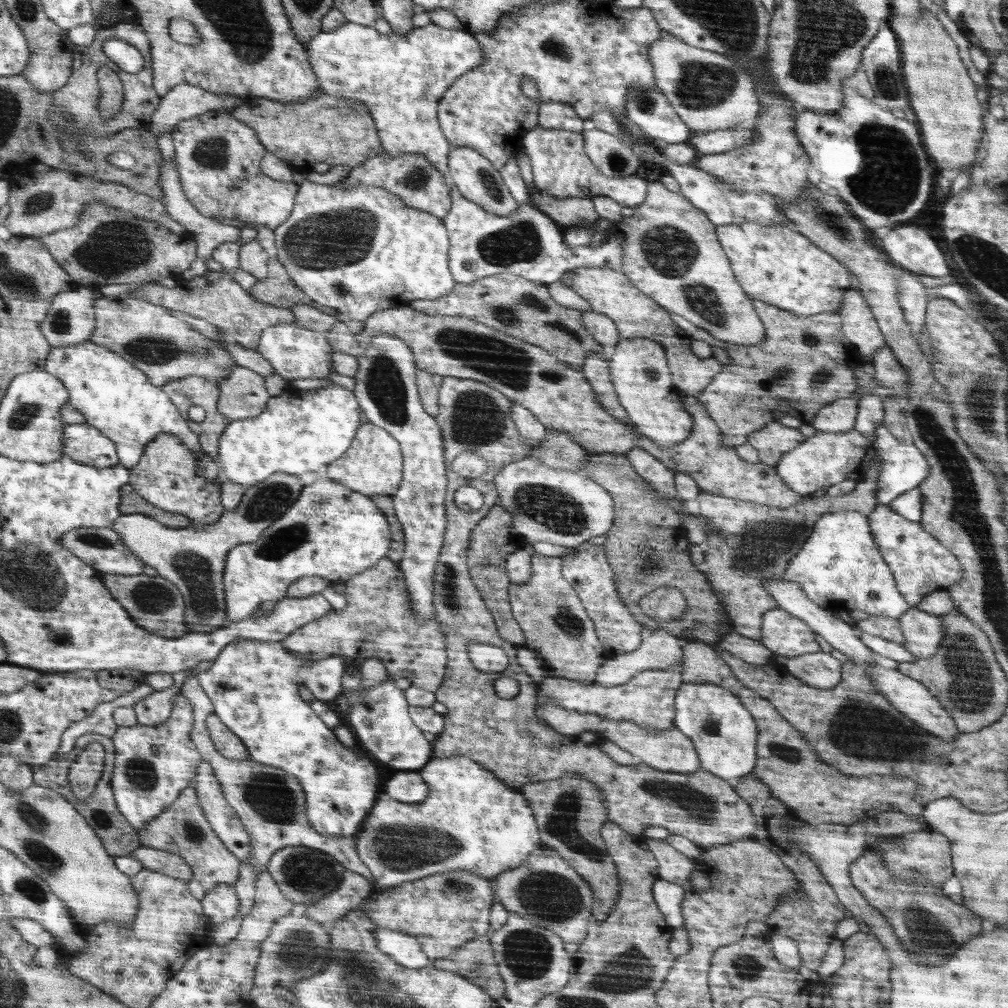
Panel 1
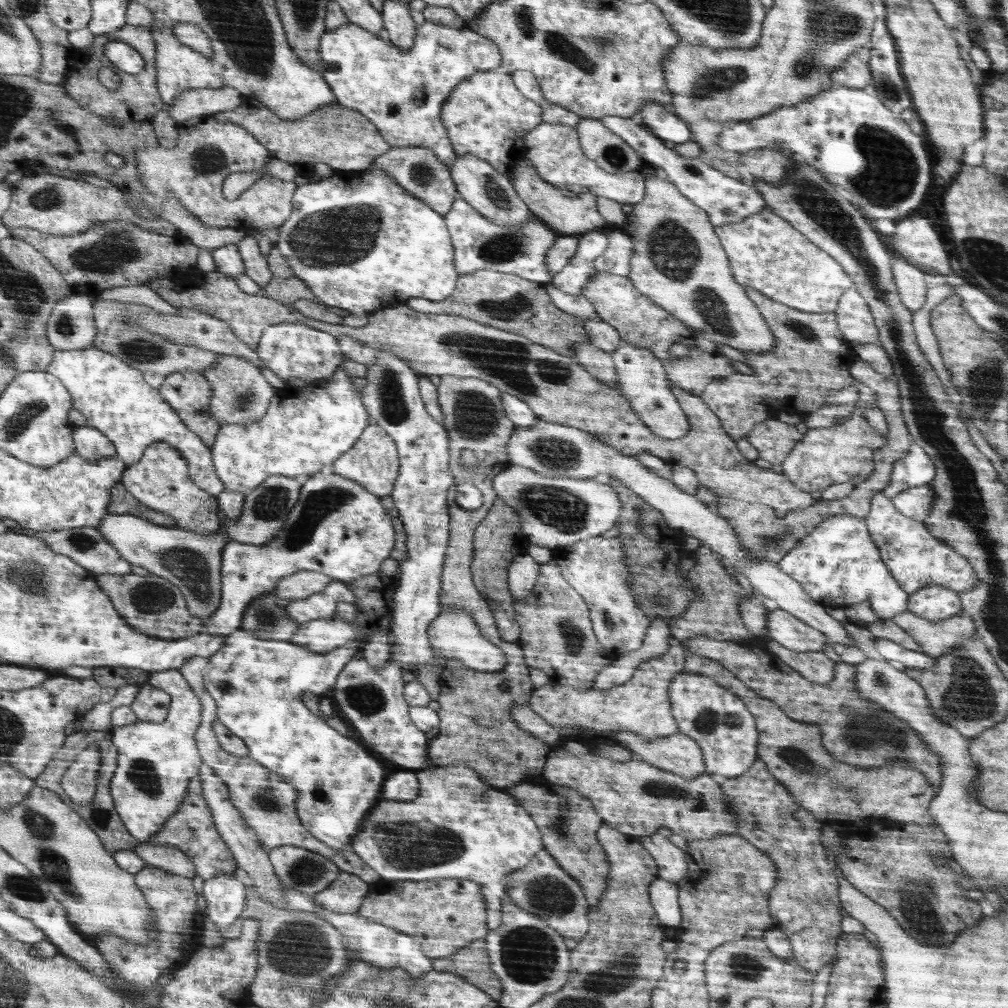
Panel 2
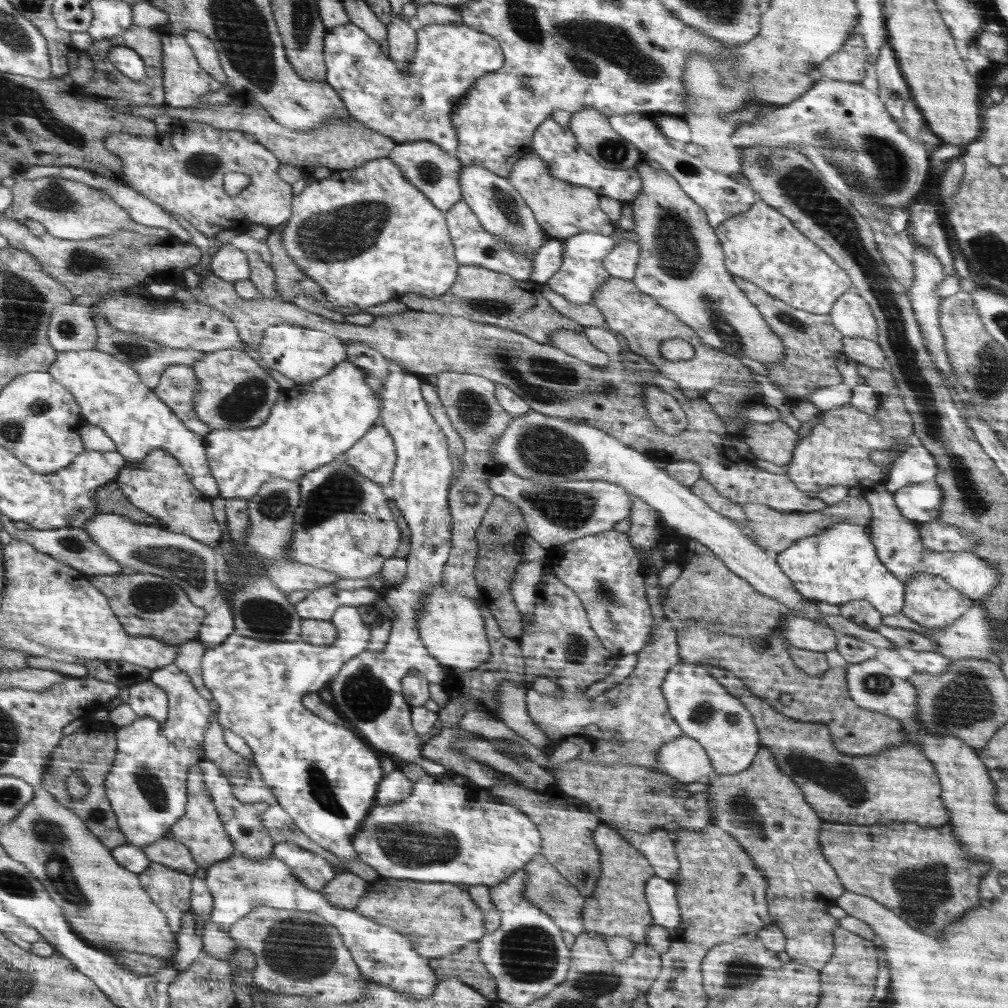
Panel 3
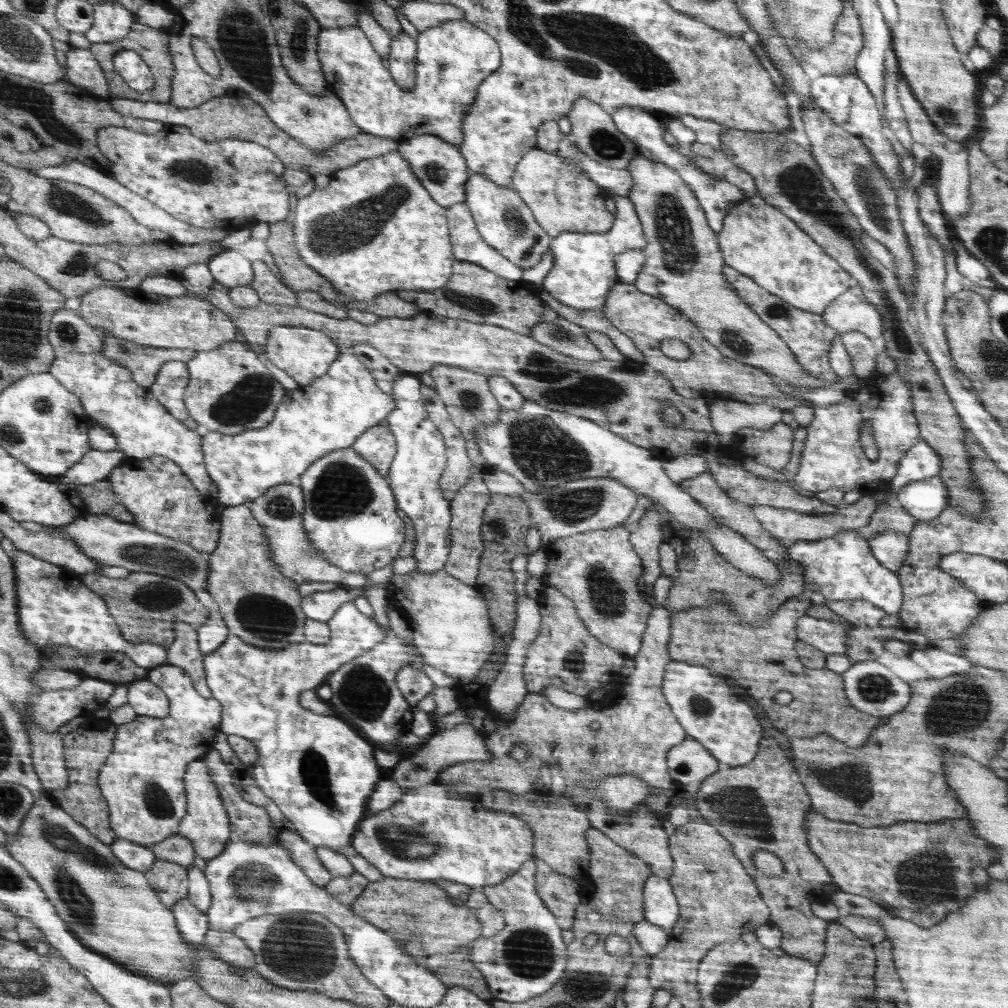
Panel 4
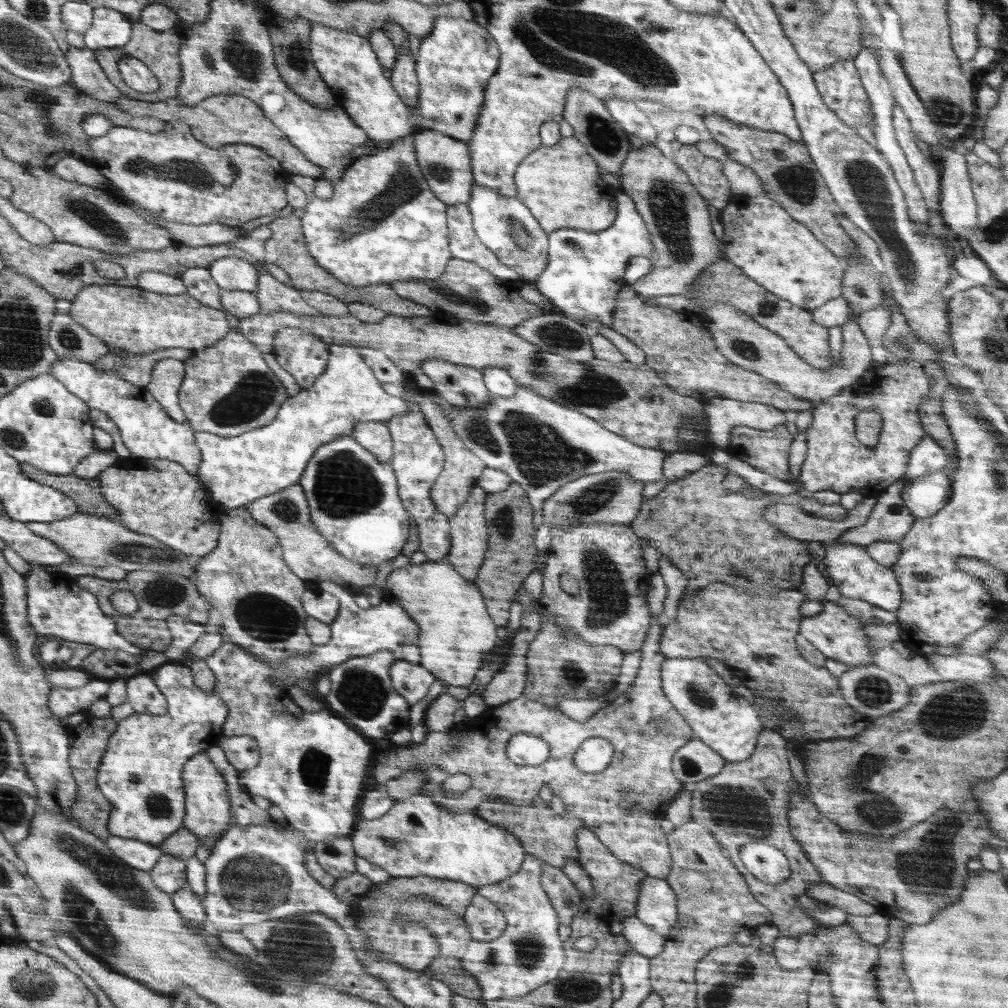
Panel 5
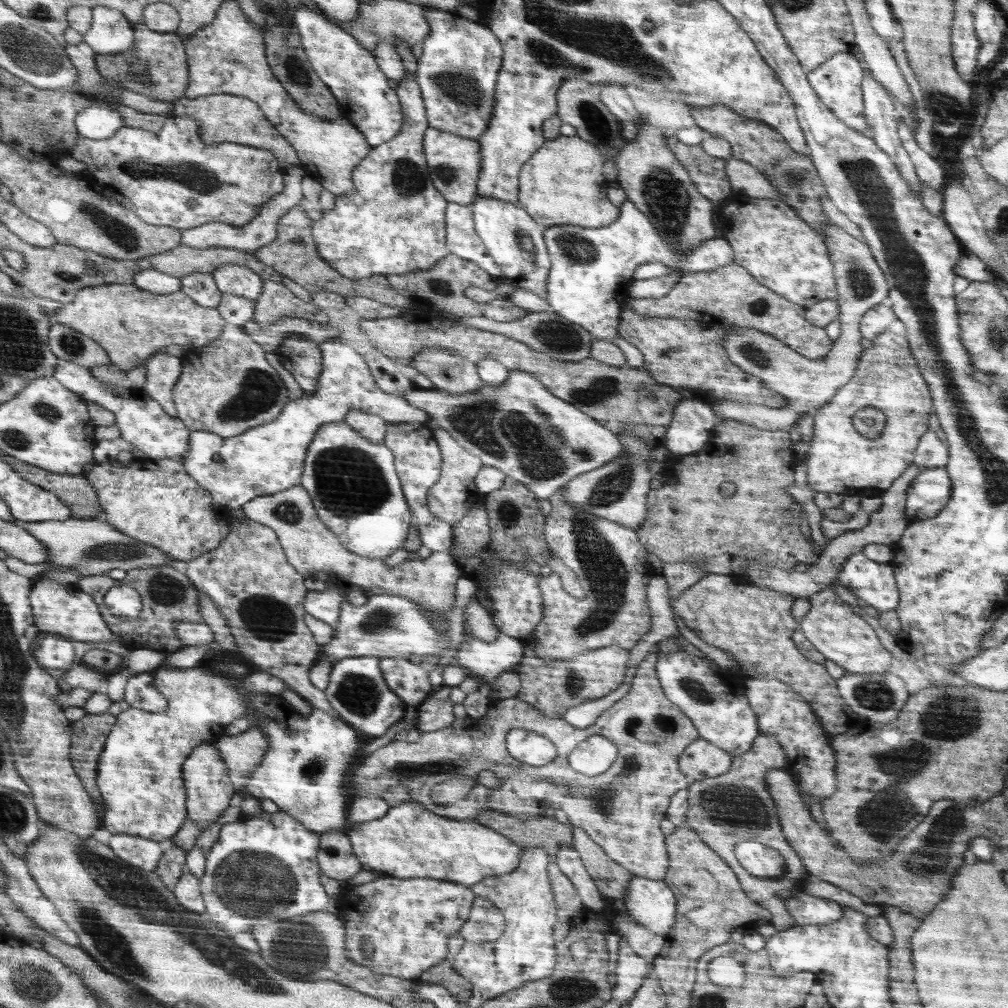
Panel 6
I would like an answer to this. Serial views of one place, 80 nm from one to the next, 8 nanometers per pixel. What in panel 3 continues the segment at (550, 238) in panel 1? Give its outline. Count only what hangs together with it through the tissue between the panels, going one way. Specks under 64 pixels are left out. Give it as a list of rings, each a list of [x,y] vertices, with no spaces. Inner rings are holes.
[[[463,200],[447,210],[446,219],[459,266],[480,266],[487,270],[508,274],[518,281],[530,281],[535,256],[519,252],[511,248],[511,244],[507,244],[505,240],[501,240],[495,234],[489,234],[487,230],[484,230],[478,215]],[[615,232],[614,238],[616,238],[616,245],[603,262],[604,270],[607,270],[612,277],[632,281],[636,272],[636,265],[638,265],[641,257],[639,244],[623,240]]]

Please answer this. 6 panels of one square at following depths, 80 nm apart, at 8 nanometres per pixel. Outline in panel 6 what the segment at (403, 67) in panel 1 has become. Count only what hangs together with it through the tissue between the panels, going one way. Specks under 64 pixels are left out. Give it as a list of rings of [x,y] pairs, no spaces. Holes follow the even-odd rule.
[[[298,2],[296,10],[293,12],[292,21],[297,26],[302,48],[306,50],[307,57],[310,59],[312,67],[317,74],[331,89],[342,110],[342,116],[350,119],[364,135],[367,142],[372,147],[383,145],[402,132],[405,122],[405,114],[398,98],[394,92],[386,92],[384,88],[384,76],[378,66],[378,60],[374,53],[368,51],[349,31],[340,26],[332,24],[326,18],[313,11],[305,2]],[[422,7],[430,34],[422,42],[423,53],[414,72],[423,91],[427,121],[430,128],[478,139],[487,132],[494,112],[495,88],[503,67],[503,43],[492,26],[474,22],[464,13]]]

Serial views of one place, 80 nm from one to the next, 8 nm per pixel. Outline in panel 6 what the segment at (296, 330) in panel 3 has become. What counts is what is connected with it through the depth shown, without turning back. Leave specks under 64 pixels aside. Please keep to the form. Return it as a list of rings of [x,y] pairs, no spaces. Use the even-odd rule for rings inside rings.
[[[292,335],[284,339],[284,343],[279,350],[274,352],[280,360],[280,364],[290,371],[300,388],[305,390],[305,394],[314,394],[319,385],[321,365],[320,345],[314,343],[314,340],[304,337]]]

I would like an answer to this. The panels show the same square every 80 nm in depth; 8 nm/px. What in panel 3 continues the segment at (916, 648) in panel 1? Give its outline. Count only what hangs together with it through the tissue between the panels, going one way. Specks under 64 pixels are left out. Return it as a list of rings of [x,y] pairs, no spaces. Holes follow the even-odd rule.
[[[974,605],[966,614],[963,614],[956,622],[946,628],[924,628],[917,622],[906,618],[901,612],[890,616],[882,615],[882,623],[888,626],[913,630],[931,638],[937,644],[939,655],[953,659],[976,659],[993,662],[999,669],[1002,668],[1001,660],[993,651],[993,626],[985,613],[985,610]]]

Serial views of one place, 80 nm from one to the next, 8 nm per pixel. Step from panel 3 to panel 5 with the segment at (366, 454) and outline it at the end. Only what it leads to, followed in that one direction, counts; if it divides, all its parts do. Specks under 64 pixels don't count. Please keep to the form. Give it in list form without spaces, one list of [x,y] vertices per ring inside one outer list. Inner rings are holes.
[[[354,422],[353,437],[381,461],[393,455],[389,428],[382,422]]]

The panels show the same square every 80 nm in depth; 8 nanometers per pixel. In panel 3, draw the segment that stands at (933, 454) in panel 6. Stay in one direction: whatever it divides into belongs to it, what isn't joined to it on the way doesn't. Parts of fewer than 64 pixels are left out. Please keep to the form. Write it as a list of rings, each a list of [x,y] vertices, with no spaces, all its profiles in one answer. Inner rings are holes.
[[[920,442],[908,447],[892,463],[889,478],[883,488],[896,492],[906,485],[913,485],[932,480],[937,475],[937,464],[934,457]]]

